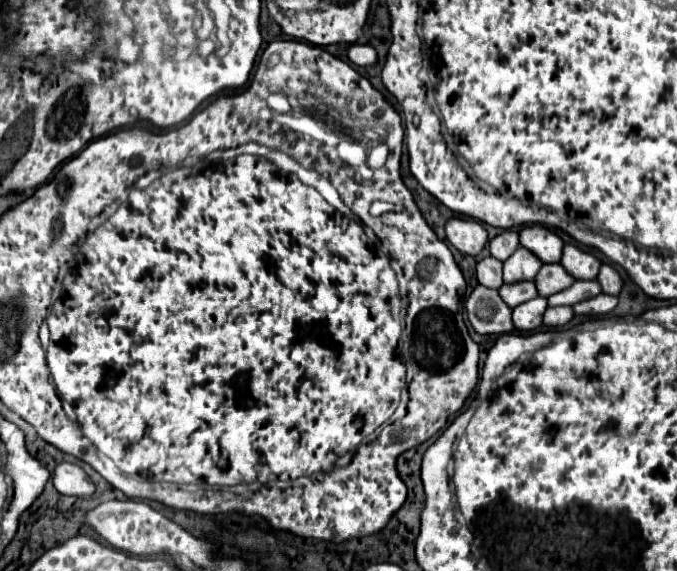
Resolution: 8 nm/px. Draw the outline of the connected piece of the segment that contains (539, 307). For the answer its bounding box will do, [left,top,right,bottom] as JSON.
[513,298,547,332]

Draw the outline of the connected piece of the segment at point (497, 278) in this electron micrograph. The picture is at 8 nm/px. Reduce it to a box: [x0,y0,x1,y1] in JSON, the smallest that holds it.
[477,258,503,288]

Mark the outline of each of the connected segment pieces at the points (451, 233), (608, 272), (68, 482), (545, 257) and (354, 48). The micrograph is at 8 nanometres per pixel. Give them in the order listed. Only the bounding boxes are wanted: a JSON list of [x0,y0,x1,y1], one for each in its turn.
[[445,218,487,256],[597,264,623,296],[51,462,95,498],[519,226,563,264],[347,44,377,66]]

